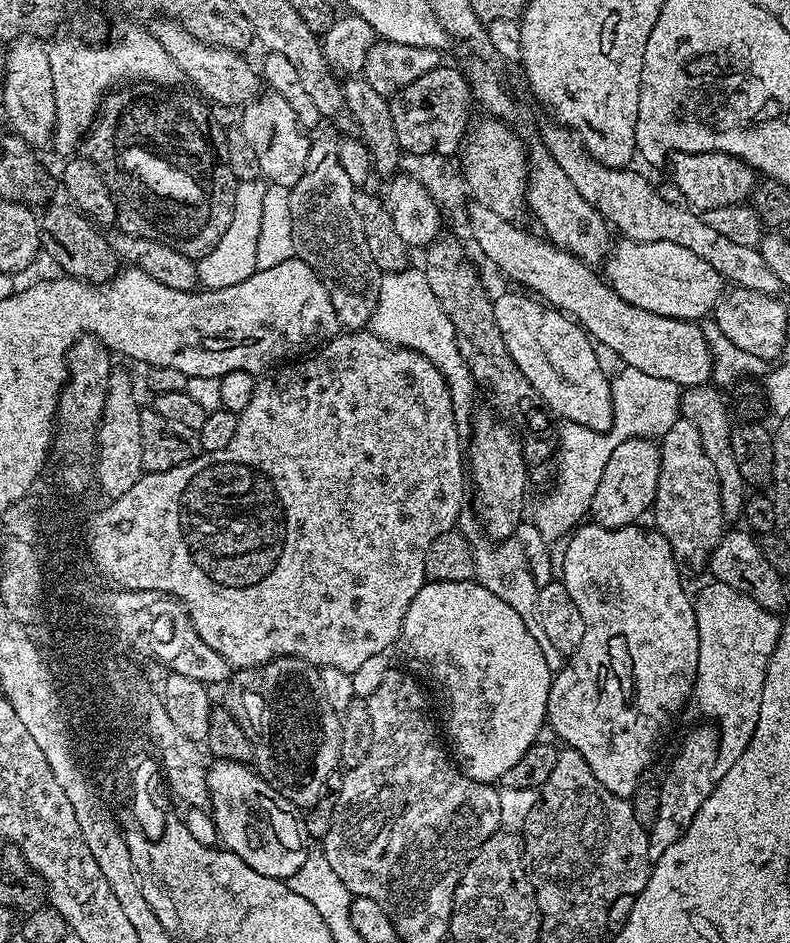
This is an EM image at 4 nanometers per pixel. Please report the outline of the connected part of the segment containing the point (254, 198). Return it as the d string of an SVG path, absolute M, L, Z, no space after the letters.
M263 179L241 180L234 194L234 213L230 227L222 236L218 245L208 255L197 261L197 281L209 291L237 285L255 273L257 269L258 237L262 224L262 198L265 197L268 184Z

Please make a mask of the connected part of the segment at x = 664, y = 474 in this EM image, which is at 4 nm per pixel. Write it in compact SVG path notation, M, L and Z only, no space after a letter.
M683 418L676 420L674 426L670 426L670 430L666 430L666 434L659 437L658 447L660 477L654 505L655 531L661 532L666 542L670 542L670 550L677 564L685 569L703 569L726 533L726 517L722 510L714 462L710 462L710 458L706 458L706 450L702 450L698 426Z

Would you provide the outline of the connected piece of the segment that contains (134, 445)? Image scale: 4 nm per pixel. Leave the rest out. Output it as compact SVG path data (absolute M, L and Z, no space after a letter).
M113 370L109 374L109 390L104 413L96 436L95 483L100 483L108 498L126 494L134 482L145 473L142 462L142 422L141 405L136 405L136 392L132 389L132 380L124 372Z

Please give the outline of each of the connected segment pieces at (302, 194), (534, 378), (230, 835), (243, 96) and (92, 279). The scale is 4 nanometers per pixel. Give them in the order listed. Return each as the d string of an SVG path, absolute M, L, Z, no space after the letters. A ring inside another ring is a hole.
M324 136L311 141L306 170L288 193L295 255L307 262L323 280L334 314L344 330L367 329L380 297L382 273L370 255L366 230L362 230L362 221L354 211L357 190L350 174L342 170L340 140Z
M512 291L516 292L504 292L500 297L498 295L495 297L494 318L498 322L498 330L502 330L502 342L506 342L506 350L510 354L510 358L514 358L514 366L518 366L518 370L522 370L526 382L530 382L530 386L542 401L543 407L553 417L561 416L559 418L561 421L586 426L595 432L610 430L612 425L612 385L609 373L604 373L604 368L600 365L599 358L596 357L598 348L592 337L571 316L564 315L557 308L551 307L523 291Z
M216 760L207 769L210 813L216 824L219 843L233 852L250 870L266 874L275 880L287 881L288 877L306 862L310 851L308 828L301 813L289 800L282 798L248 764L233 760Z
M160 18L154 27L154 35L178 62L178 68L182 70L185 81L191 82L198 88L196 89L207 101L216 104L237 104L243 106L250 100L255 100L262 88L262 80L250 65L244 61L245 57L239 52L232 52L228 48L213 48L210 44L204 44L198 38L194 38L171 18ZM213 100L213 101L212 101ZM216 103L216 104L215 104Z
M67 203L64 204L52 204L44 213L39 213L43 251L49 252L53 262L60 267L59 271L73 280L86 280L89 284L111 280L121 271L122 261L112 249L109 237L104 237L100 233L103 231L84 213Z

